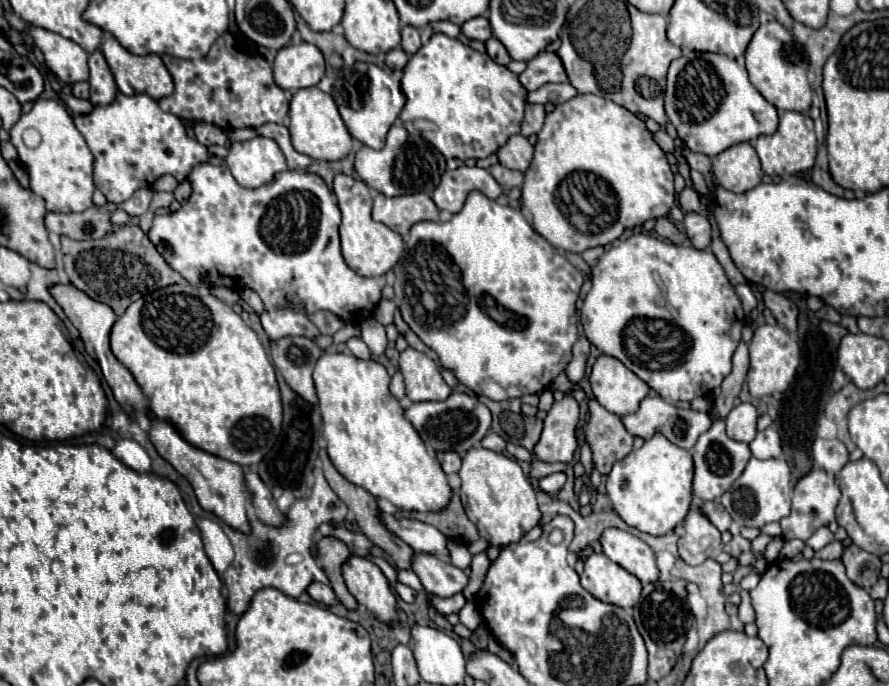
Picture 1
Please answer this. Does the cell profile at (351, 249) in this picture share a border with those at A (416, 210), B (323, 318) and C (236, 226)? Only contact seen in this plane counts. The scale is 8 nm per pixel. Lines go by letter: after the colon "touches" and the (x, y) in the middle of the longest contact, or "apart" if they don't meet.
A: touches (383, 223)
B: apart
C: touches (361, 275)

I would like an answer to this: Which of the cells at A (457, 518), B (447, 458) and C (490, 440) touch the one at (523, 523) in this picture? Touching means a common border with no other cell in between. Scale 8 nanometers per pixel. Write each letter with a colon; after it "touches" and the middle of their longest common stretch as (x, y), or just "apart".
A: touches (466, 513)
B: touches (460, 467)
C: touches (490, 449)

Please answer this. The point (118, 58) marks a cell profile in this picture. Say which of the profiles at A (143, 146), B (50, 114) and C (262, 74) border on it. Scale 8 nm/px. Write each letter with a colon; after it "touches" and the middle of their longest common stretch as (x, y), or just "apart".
A: touches (136, 94)
B: apart
C: touches (170, 75)

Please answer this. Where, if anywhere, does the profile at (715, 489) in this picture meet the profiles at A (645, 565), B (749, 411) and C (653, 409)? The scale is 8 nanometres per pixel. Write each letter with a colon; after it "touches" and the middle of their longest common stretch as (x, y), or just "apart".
A: apart
B: touches (732, 437)
C: touches (702, 433)

